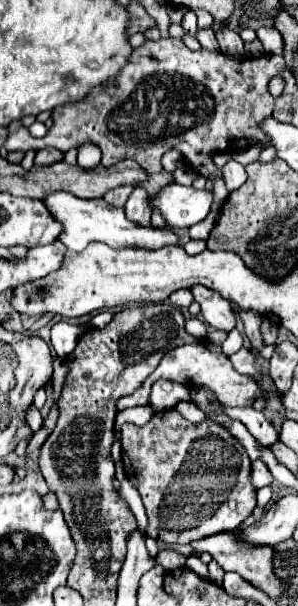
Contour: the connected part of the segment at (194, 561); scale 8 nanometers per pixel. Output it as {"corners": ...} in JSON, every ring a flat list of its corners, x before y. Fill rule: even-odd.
{"corners":[[190,556,188,560,186,560,186,566,192,570,192,572,196,572,202,580,208,580,210,582,210,576,208,576,208,566,198,558,198,556]]}

